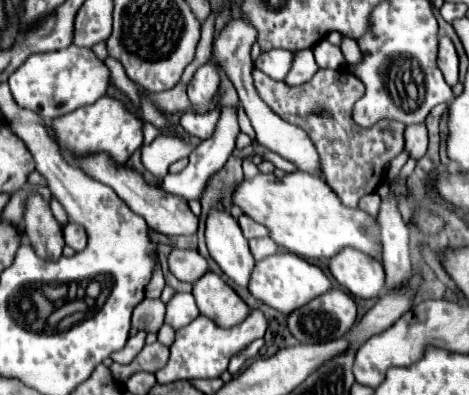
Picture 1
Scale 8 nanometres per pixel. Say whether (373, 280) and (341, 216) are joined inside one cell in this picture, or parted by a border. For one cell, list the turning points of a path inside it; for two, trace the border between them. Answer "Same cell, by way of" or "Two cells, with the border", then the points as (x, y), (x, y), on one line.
Two cells, with the border (327, 262), (329, 259), (332, 259), (332, 256), (339, 255), (347, 247), (355, 248), (365, 255), (375, 257)

